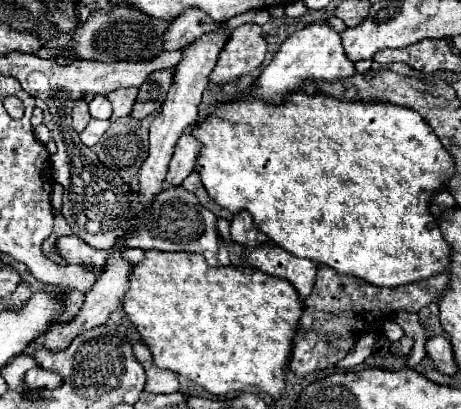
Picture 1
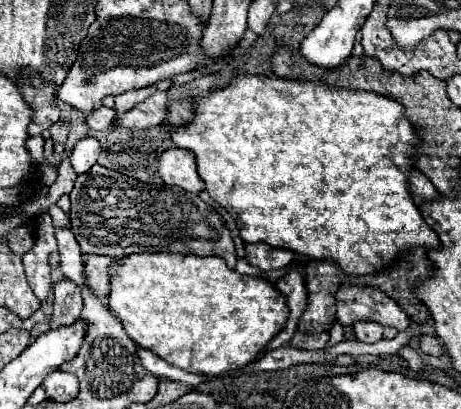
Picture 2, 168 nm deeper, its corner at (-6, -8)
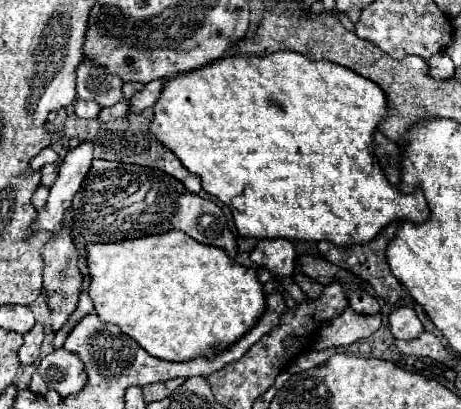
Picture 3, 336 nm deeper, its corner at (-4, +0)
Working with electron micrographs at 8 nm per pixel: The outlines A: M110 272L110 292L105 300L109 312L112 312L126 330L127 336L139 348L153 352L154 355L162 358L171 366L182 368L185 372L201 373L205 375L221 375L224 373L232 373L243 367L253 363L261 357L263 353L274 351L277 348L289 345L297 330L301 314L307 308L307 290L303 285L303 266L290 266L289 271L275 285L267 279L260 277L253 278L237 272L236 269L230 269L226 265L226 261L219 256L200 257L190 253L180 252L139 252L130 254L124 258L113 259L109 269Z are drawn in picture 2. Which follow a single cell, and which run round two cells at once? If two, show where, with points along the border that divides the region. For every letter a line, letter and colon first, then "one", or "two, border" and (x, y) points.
A: two, border (275, 285), (275, 288), (282, 296), (287, 314), (282, 327), (262, 349), (263, 352)

